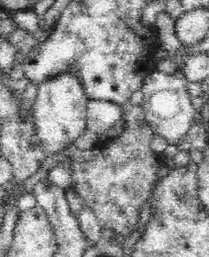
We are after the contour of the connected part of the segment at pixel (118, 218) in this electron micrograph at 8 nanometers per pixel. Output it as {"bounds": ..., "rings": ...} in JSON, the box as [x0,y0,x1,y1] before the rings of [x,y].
{"bounds":[72,104,161,236],"rings":[[[133,104],[127,108],[126,130],[120,136],[104,139],[89,150],[74,150],[72,156],[72,184],[83,203],[90,203],[96,211],[101,229],[130,236],[138,225],[140,207],[150,199],[161,168],[160,156],[150,150],[153,130],[145,121],[144,105]]]}

